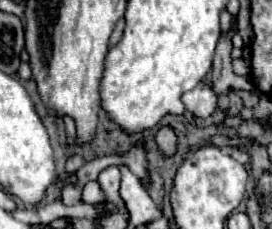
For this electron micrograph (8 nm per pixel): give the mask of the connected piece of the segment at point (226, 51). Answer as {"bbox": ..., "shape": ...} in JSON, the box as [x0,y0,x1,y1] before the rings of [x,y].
{"bbox":[212,24,252,94],"shape":[[[232,24],[226,34],[220,34],[216,54],[214,54],[214,66],[212,66],[212,88],[214,92],[222,94],[228,90],[250,90],[252,80],[246,76],[236,76],[232,72],[232,36],[238,32],[238,28]]]}

